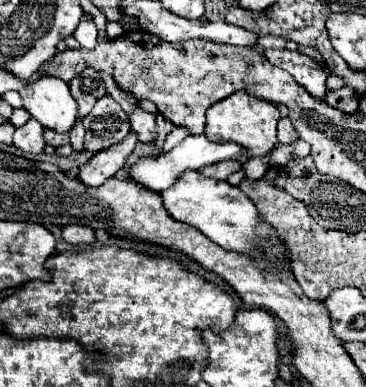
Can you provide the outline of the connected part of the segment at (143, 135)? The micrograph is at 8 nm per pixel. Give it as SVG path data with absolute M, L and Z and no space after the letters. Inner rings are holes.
M135 108L131 114L129 114L129 122L131 120L141 120L141 124L137 124L137 138L141 142L155 140L157 130L155 130L155 118L153 118L153 114L149 114L149 112L141 110L141 108ZM131 114L137 114L137 116L131 116Z

